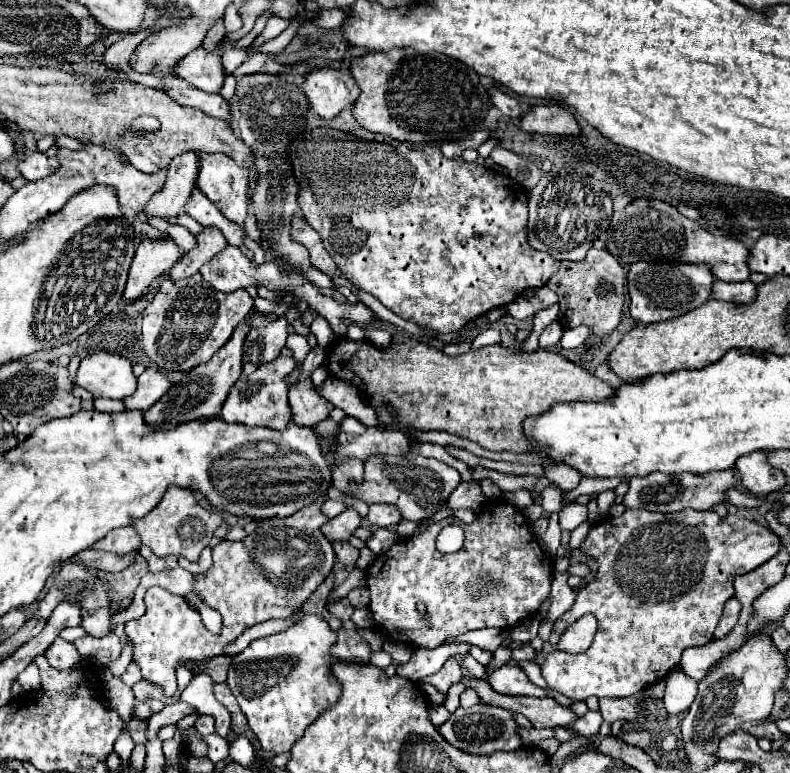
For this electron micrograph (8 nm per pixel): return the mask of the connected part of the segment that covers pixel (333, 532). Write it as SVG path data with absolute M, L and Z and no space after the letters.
M345 510L339 516L327 520L327 524L323 524L321 532L323 536L327 536L327 540L331 542L347 542L353 534L353 530L361 524L361 518L355 510Z

